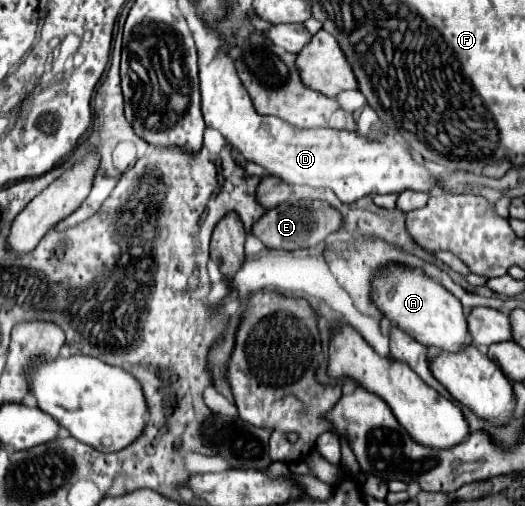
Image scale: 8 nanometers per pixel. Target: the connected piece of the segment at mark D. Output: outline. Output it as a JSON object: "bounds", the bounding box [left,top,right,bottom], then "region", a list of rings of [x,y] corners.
{"bounds":[200,49,436,203],"region":[[[218,49],[216,57],[200,67],[200,95],[206,125],[218,129],[248,161],[264,167],[290,185],[328,187],[340,201],[354,203],[364,195],[400,193],[402,189],[430,191],[436,181],[428,169],[412,159],[408,145],[390,135],[368,141],[356,131],[298,129],[280,117],[258,115],[228,51]]]}

